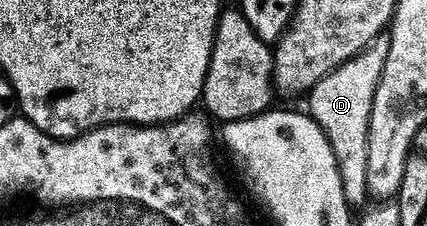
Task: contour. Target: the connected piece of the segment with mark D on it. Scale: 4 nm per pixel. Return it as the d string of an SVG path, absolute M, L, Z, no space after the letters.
M382 36L358 58L352 58L350 62L331 72L307 95L308 113L319 124L331 144L343 180L345 199L353 208L361 205L364 207L367 202L367 144L371 108L375 104L375 92L379 88L388 55L389 39Z

